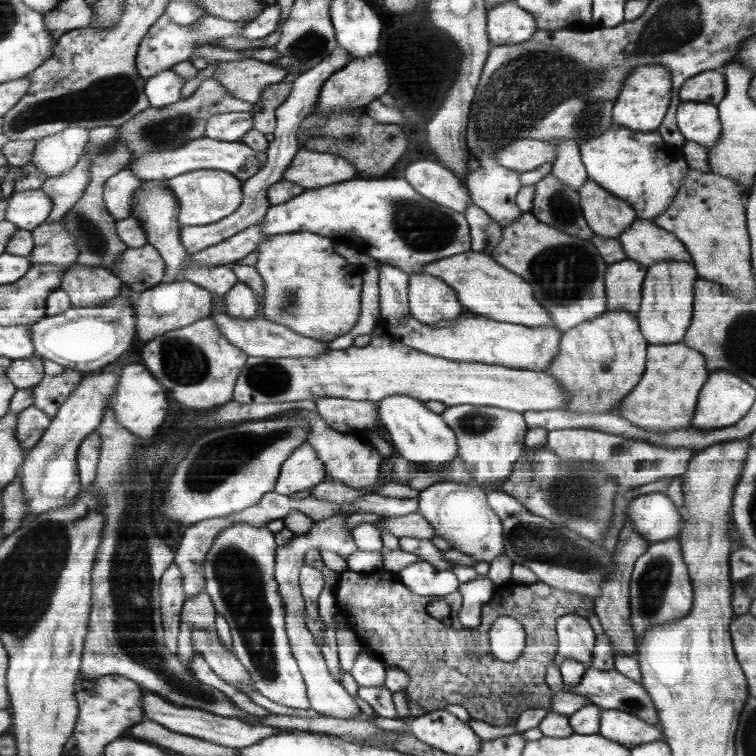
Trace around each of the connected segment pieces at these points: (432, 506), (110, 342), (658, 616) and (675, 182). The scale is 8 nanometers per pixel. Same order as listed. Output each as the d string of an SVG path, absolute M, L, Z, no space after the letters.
M439 481L419 491L417 513L426 517L435 527L435 532L447 540L452 549L474 556L477 562L492 562L504 552L503 526L501 520L487 503L487 492L476 484L462 484L452 481Z
M125 290L107 305L73 306L62 314L44 317L31 326L37 352L42 358L50 358L85 374L100 371L136 347L137 304L141 295L134 290Z
M677 538L652 543L647 551L637 558L631 578L630 624L637 649L650 627L670 624L688 616L694 606L694 585L691 583L690 570L683 559L682 544Z
M615 122L611 124L608 131L588 140L586 144L579 146L579 149L582 150L582 160L586 166L587 176L607 192L617 196L616 198L630 204L640 220L653 221L660 215L664 215L671 208L676 194L683 186L684 176L688 176L688 172L691 171L681 150L675 146L667 150L657 131L635 131Z

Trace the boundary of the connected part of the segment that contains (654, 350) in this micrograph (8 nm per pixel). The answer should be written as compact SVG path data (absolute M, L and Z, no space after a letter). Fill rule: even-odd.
M656 344L647 348L646 372L630 395L622 399L619 415L644 431L664 434L691 427L699 394L710 376L706 357L698 349L676 344Z

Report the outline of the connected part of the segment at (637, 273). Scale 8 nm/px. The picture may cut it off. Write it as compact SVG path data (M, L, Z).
M628 258L608 266L607 311L627 310L637 316L646 274L646 265Z

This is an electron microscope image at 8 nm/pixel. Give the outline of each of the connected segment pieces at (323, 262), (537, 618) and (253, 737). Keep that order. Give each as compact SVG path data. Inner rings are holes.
M299 231L270 235L256 247L258 252L255 265L264 286L264 318L290 328L302 336L329 342L352 330L360 314L360 288L362 287L362 272L359 265L354 265L340 254L338 250L343 242L320 236L318 233Z
M346 569L338 576L335 593L338 613L346 620L350 629L359 640L361 647L371 654L372 658L388 667L399 667L410 677L407 688L403 691L408 701L420 705L426 712L444 709L449 704L463 706L474 720L481 720L490 726L512 726L516 722L514 716L528 709L550 709L552 690L544 682L544 674L558 655L558 622L566 615L587 618L595 612L595 603L591 597L580 592L570 592L542 581L519 584L508 596L508 602L490 602L481 610L480 625L474 629L464 628L458 622L458 613L462 604L460 591L452 591L446 596L420 596L411 591L404 583L390 582L390 571L380 569L380 574L362 574ZM432 600L445 600L450 606L450 614L446 620L432 618L426 606ZM510 616L522 624L526 643L522 654L514 662L503 662L490 652L489 630L496 618Z
M146 692L145 702L147 719L166 725L168 728L171 728L176 732L211 740L216 744L235 749L251 747L252 744L259 743L261 740L267 739L269 736L275 735L280 731L286 731L266 725L248 724L236 717L225 717L204 709L188 708L172 704L170 701L154 692Z

